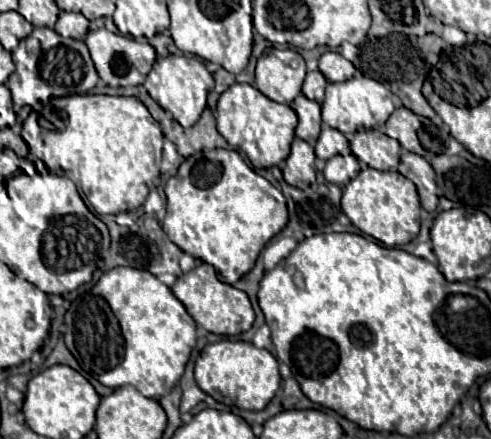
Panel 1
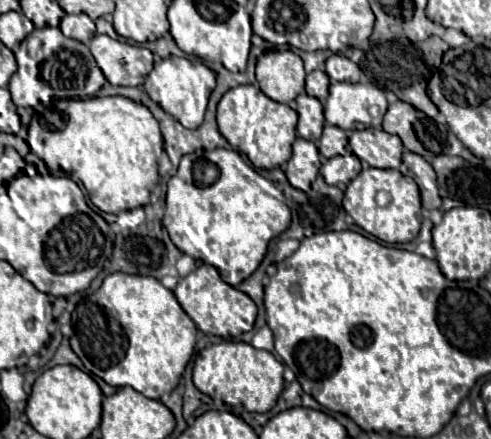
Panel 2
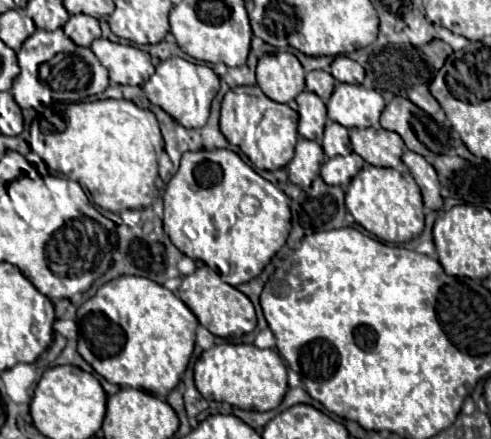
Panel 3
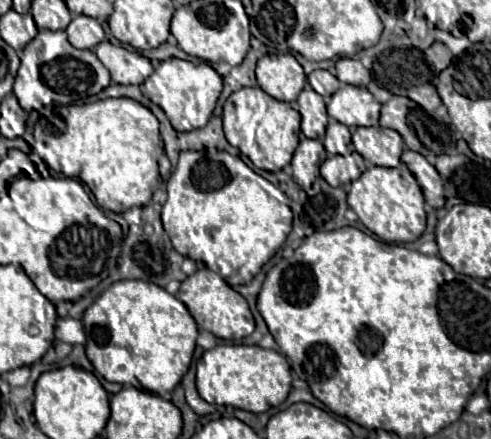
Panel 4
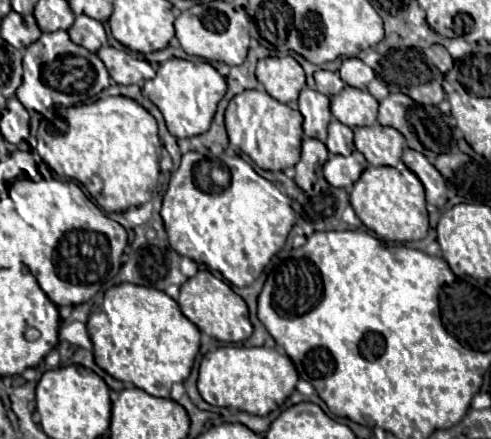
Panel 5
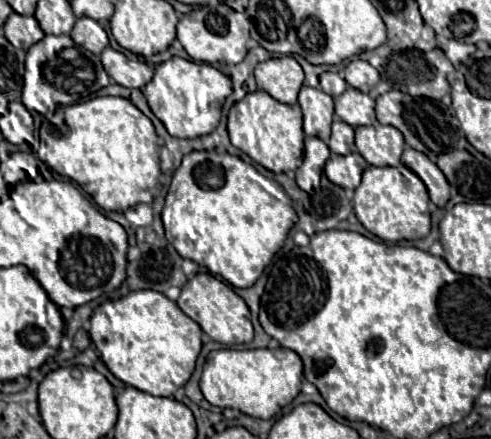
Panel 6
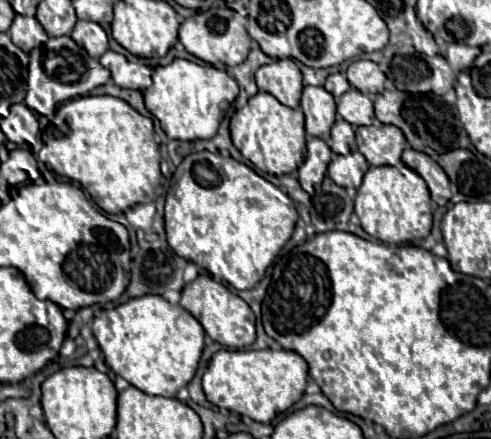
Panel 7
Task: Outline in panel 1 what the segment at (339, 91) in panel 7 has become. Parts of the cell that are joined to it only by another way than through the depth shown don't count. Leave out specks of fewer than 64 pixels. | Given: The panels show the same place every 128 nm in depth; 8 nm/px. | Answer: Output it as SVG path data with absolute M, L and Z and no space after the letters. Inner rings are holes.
M308 72L304 86L302 86L302 94L314 102L322 102L324 100L324 88L326 88L326 78L320 72Z

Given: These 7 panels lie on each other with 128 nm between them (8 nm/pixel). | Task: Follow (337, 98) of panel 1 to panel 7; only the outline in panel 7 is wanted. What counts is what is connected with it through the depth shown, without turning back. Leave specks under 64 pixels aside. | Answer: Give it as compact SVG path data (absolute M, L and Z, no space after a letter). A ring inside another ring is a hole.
M350 88L338 100L338 114L354 126L368 126L374 120L374 104L368 96L358 92L356 88Z

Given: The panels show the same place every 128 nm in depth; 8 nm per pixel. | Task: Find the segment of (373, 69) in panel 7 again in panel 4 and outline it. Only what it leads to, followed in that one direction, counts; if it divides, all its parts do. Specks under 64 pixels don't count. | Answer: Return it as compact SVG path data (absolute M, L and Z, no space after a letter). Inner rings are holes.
M340 58L336 62L336 78L344 84L366 86L370 82L370 72L356 58Z

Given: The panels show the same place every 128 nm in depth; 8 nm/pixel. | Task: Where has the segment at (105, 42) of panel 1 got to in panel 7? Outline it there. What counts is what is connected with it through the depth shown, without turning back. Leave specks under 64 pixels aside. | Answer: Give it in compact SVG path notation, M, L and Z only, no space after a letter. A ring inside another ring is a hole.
M112 50L104 52L104 56L100 58L100 64L112 72L112 80L120 88L144 90L144 88L152 86L152 76L150 76L152 68L144 66L144 64L128 62L126 56L122 56L118 52L112 52Z

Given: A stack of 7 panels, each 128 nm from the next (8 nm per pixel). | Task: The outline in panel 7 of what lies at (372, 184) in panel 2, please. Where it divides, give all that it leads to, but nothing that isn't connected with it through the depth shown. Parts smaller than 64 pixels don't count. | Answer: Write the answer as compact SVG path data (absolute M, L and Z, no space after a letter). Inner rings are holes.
M405 165L370 168L364 174L364 182L354 198L354 212L360 218L364 232L388 244L404 244L426 238L432 228L428 186L414 170Z

